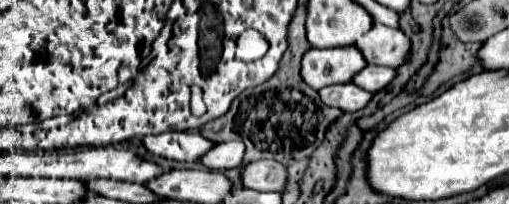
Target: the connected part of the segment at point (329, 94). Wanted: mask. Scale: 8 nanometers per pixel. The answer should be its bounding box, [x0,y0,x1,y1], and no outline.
[320,83,372,111]

